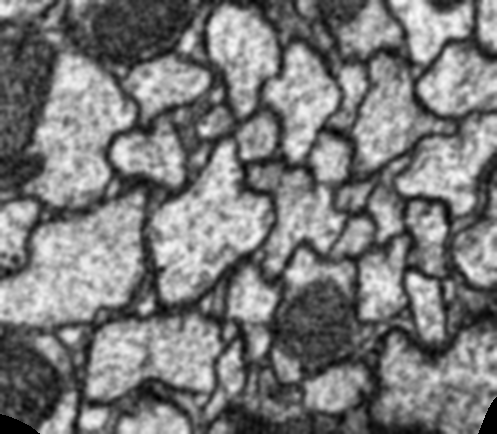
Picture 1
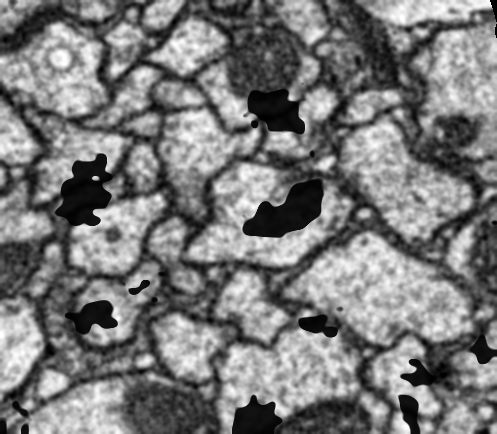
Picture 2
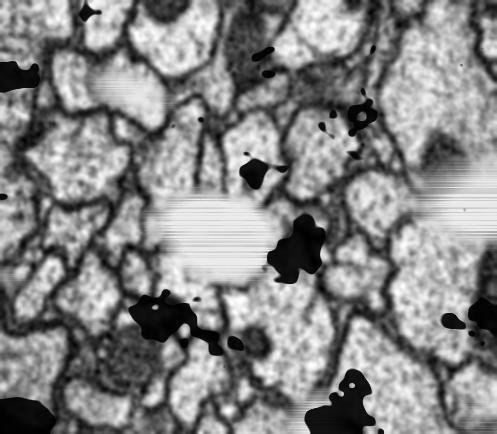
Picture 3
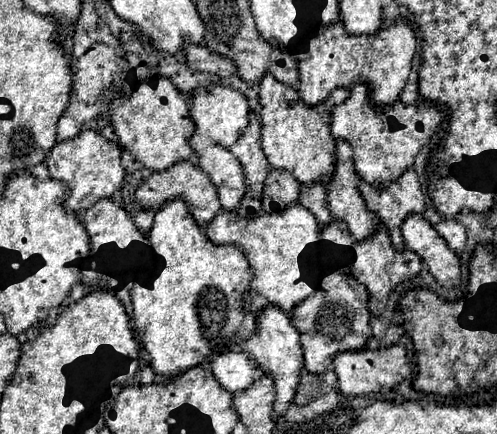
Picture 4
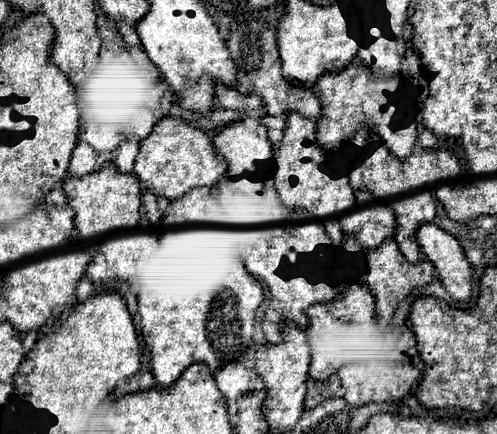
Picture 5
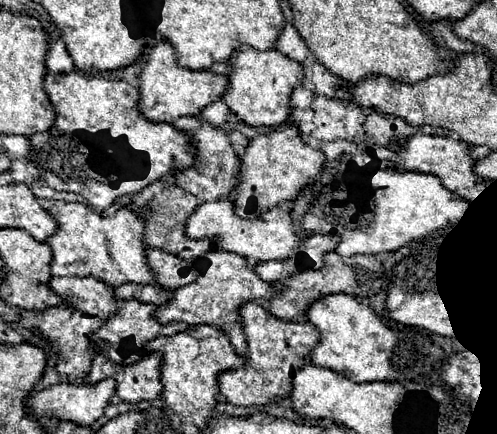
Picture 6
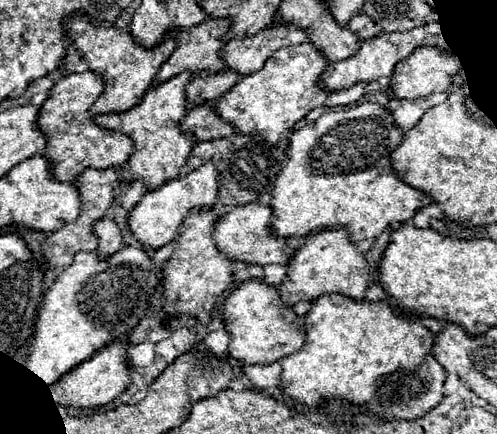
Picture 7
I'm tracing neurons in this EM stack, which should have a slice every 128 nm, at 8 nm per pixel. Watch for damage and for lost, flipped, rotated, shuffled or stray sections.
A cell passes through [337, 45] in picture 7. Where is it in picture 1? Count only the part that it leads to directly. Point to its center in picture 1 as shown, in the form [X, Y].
[314, 323]

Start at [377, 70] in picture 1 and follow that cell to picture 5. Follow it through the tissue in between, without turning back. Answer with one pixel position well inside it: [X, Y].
[306, 178]

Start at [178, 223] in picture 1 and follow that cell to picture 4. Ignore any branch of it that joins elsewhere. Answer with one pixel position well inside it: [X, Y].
[189, 305]

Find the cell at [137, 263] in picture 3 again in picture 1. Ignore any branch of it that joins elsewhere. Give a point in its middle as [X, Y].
[357, 235]

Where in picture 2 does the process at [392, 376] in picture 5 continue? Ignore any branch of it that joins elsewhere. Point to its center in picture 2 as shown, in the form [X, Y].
[298, 11]

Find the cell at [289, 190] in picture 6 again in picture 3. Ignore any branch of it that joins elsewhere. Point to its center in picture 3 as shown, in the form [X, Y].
[318, 143]

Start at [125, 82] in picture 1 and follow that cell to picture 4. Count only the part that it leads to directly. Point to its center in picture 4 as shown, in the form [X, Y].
[89, 164]

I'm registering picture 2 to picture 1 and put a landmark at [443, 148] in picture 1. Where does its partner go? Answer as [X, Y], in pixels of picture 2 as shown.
[35, 102]

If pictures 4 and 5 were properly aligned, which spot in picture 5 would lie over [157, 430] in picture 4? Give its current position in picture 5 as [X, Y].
[158, 423]

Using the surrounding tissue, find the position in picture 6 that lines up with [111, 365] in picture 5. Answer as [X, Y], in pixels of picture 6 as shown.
[92, 44]

